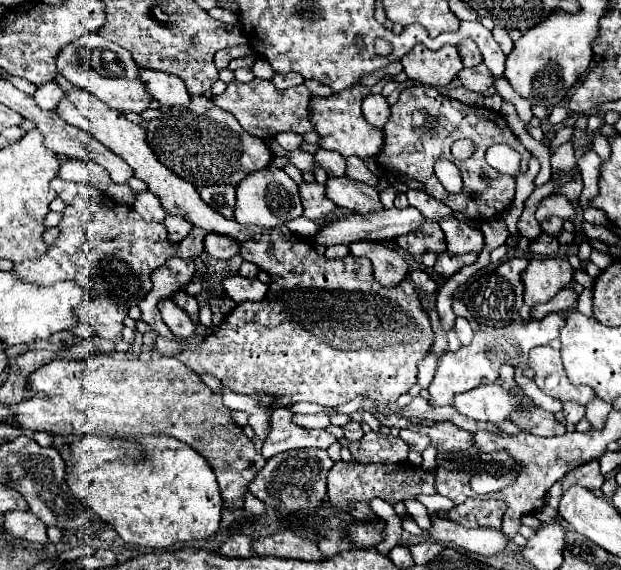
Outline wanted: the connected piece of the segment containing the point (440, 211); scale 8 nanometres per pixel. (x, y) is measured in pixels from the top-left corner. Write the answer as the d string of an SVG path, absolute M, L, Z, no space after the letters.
M409 191L407 193L407 199L409 199L409 205L417 207L431 221L437 221L439 223L441 219L453 215L453 211L447 205L443 205L441 201L433 199L431 195L427 195L423 191Z

